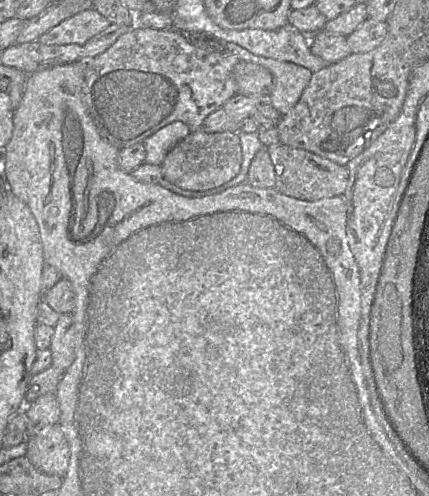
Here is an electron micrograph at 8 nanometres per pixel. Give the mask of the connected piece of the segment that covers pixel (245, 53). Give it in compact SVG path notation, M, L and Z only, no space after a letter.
M227 42L225 43L225 52L214 52L214 53L225 53L225 54L234 54L239 61L247 61L259 64L266 68L273 76L274 79L274 87L268 96L268 102L281 114L286 115L298 102L303 91L309 84L309 81L312 76L312 72L302 66L278 61L270 58L265 58L262 56L254 55L250 53L248 50L238 46L237 44Z

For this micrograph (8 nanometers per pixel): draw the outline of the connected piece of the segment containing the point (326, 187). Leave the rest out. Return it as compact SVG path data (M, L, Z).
M281 143L273 144L265 149L275 169L275 188L282 194L304 201L317 201L344 194L349 177L346 166Z

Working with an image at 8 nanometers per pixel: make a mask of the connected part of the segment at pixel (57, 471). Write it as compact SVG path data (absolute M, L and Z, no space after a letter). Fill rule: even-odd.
M58 423L29 436L26 444L25 456L38 470L64 477L69 466L70 448Z

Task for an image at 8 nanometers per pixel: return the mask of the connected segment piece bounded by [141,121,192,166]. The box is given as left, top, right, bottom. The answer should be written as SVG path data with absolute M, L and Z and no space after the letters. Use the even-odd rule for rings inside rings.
M173 122L146 138L141 143L146 150L145 163L161 165L167 153L185 139L192 129L183 122Z

